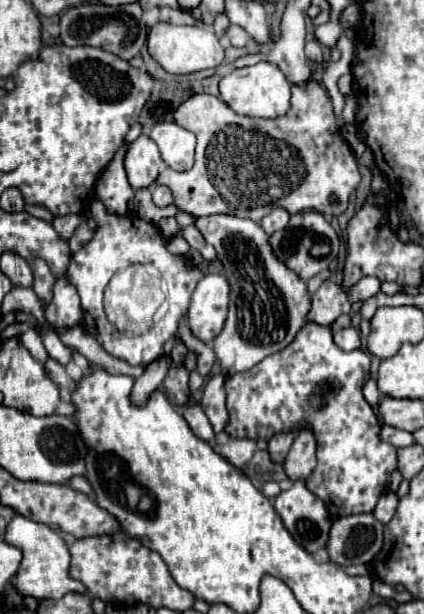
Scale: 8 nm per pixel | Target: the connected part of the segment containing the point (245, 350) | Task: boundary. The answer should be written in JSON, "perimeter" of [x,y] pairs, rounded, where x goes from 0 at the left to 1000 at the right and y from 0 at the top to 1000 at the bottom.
{"perimeter":[[[500,349],[462,355],[462,371],[505,401],[509,423],[528,436],[542,463],[538,518],[524,541],[505,550],[505,573],[524,609],[547,612],[604,596],[627,580],[670,570],[717,531],[731,505],[731,482],[717,456],[646,414],[637,381],[613,365],[547,349]]]}

